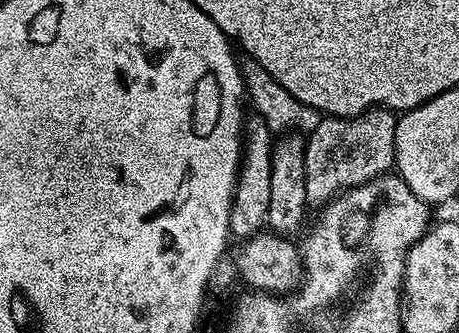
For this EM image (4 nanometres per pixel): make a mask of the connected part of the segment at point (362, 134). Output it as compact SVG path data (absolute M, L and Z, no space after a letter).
M376 107L351 119L335 115L322 117L316 129L305 136L306 202L325 205L349 187L372 181L377 175L387 174L395 166L394 142L397 118L395 112Z

